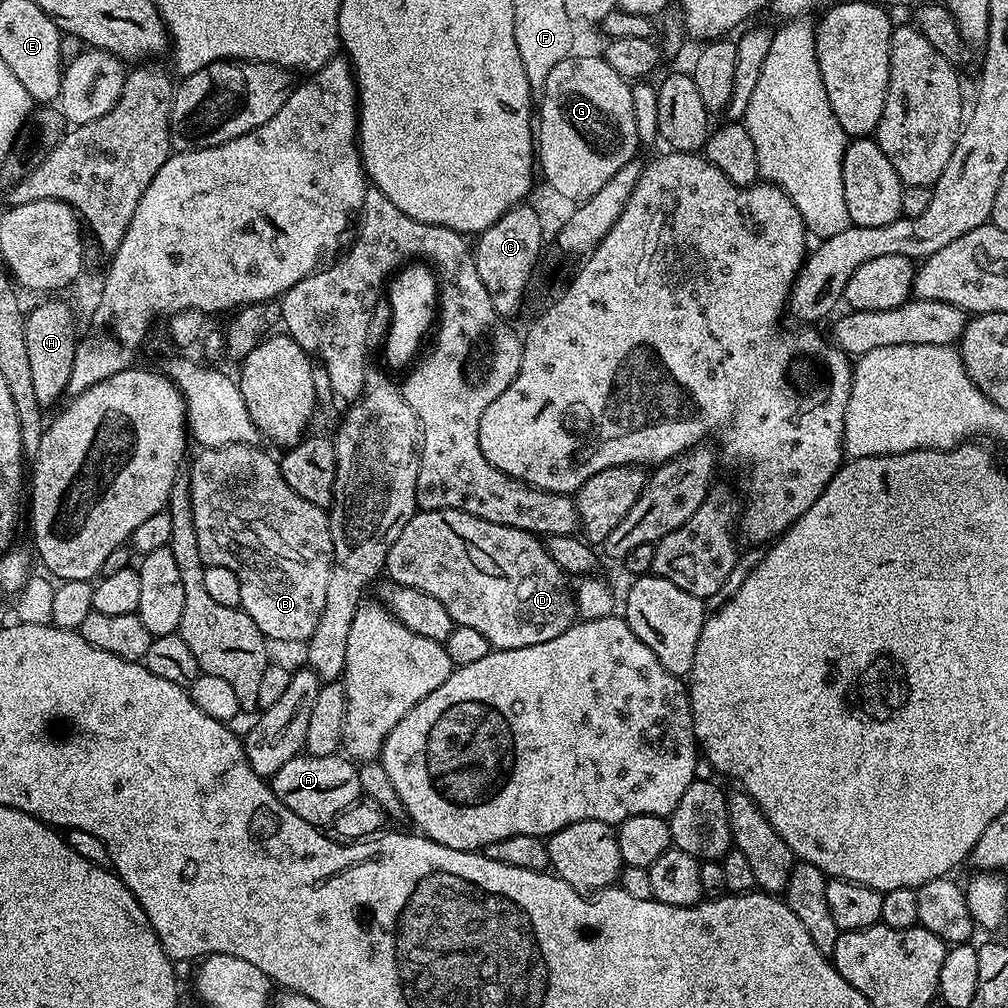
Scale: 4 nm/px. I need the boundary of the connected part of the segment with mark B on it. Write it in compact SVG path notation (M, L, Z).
M227 444L221 448L205 448L201 456L192 464L192 509L194 510L194 530L198 530L198 550L202 550L202 558L214 566L226 566L226 570L234 570L238 574L238 587L242 589L240 607L252 619L254 626L262 630L269 641L281 640L284 644L307 642L314 634L314 626L318 626L318 618L326 606L326 582L330 579L332 569L332 535L328 525L328 512L314 506L314 502L306 502L306 498L298 498L290 486L286 486L286 478L282 478L279 463L271 460L260 446L250 444Z

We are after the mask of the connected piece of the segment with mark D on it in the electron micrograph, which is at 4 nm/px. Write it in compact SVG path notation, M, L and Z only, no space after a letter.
M443 508L429 512L417 511L416 515L410 518L410 522L406 522L402 534L398 534L398 542L394 542L394 546L390 546L386 576L389 576L387 579L391 583L399 584L401 588L413 588L422 594L430 594L430 598L438 598L438 602L442 602L442 606L446 606L453 625L461 624L480 631L486 637L486 642L490 642L493 649L496 650L538 646L538 642L550 642L550 638L558 638L558 634L562 634L577 619L576 598L570 584L568 588L569 577L557 566L554 558L550 558L547 547L533 533L523 532L517 528L502 526L494 522L486 522L482 518L466 514L461 508Z

